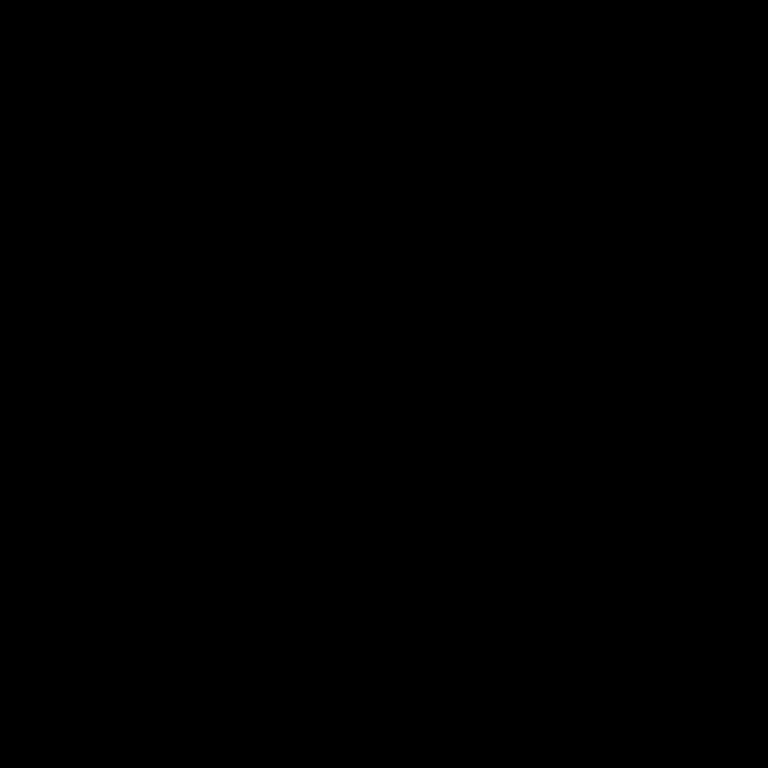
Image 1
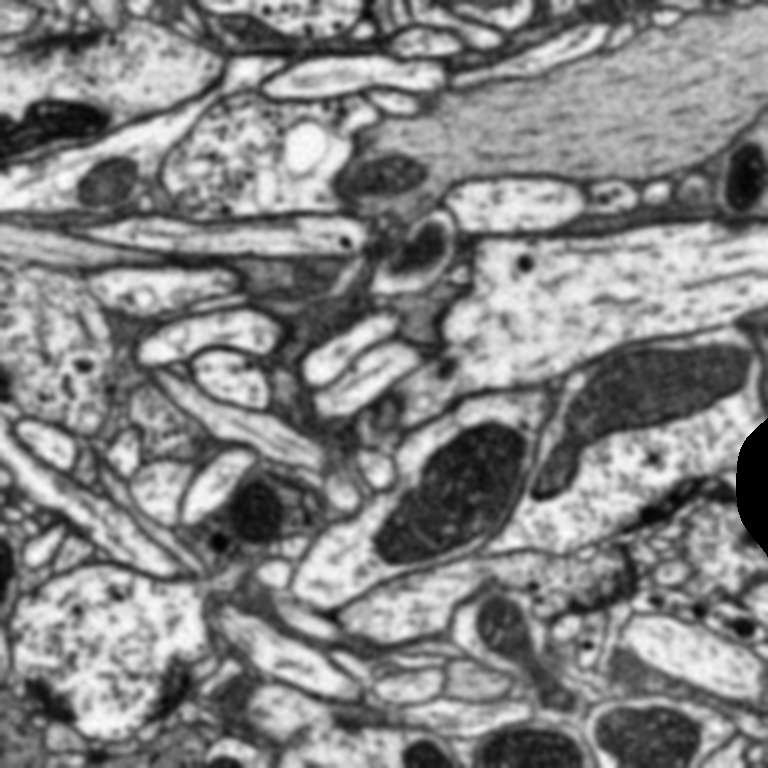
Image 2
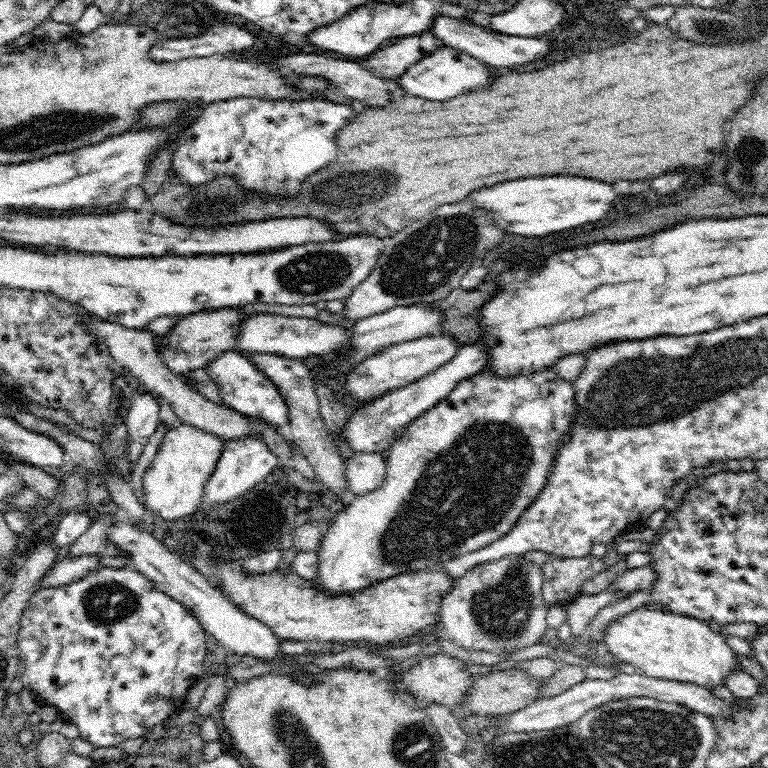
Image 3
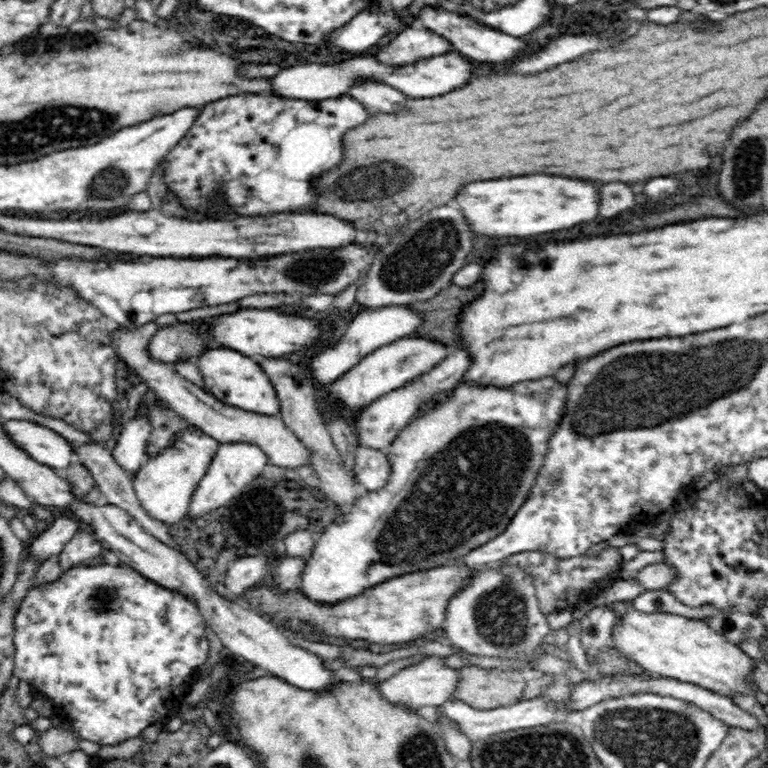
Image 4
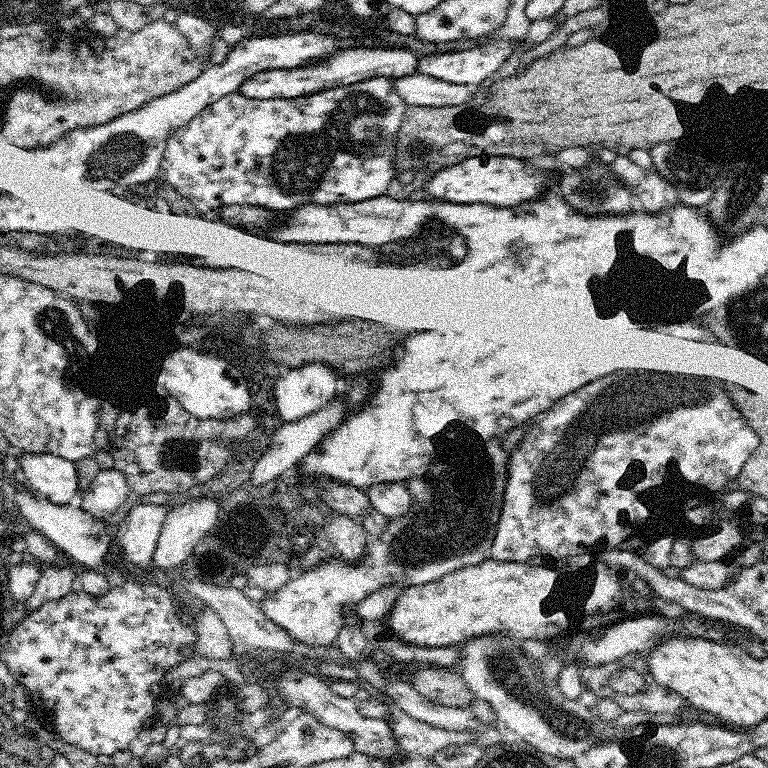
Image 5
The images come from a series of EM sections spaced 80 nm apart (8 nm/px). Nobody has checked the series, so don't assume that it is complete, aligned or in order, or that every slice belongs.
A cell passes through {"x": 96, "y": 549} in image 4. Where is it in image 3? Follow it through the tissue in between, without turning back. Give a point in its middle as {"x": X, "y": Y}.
{"x": 95, "y": 540}

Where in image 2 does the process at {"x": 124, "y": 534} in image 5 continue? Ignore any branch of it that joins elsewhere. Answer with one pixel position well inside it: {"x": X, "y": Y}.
{"x": 158, "y": 490}

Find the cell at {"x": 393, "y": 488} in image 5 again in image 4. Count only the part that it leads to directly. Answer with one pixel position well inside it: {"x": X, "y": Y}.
{"x": 373, "y": 469}

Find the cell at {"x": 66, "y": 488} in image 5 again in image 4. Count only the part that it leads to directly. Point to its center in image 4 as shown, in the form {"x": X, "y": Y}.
{"x": 45, "y": 446}

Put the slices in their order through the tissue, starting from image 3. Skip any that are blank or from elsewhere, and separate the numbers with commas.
3, 4, 2, 5

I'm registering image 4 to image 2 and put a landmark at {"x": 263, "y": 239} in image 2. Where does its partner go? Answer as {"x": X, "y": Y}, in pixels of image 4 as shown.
{"x": 263, "y": 239}

